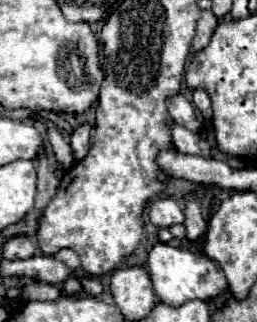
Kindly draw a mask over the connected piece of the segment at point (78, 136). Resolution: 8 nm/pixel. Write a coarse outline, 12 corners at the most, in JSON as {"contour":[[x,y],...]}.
{"contour":[[81,124],[71,136],[75,160],[89,150],[91,124]]}

